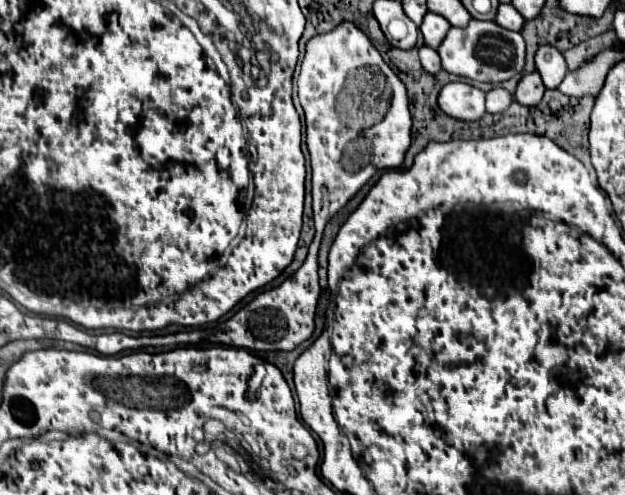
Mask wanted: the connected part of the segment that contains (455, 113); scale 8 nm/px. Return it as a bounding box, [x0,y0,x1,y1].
[438,81,486,121]

